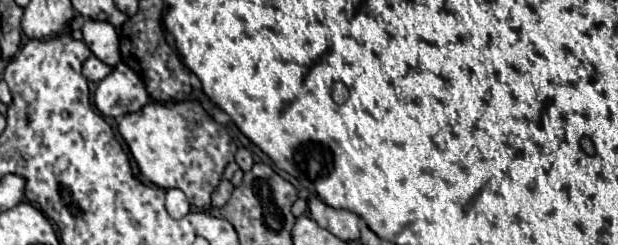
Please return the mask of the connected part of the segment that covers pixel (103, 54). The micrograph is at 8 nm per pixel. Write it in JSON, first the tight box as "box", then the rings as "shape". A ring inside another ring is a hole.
{"box":[83,20,121,66],"shape":[[[87,20],[83,26],[83,40],[101,62],[115,66],[121,60],[119,34],[109,22]]]}

